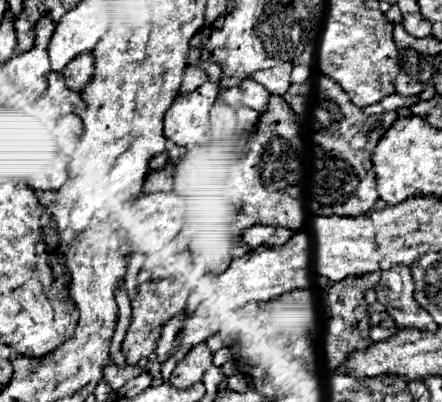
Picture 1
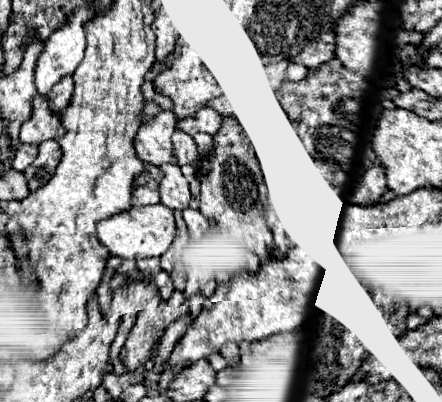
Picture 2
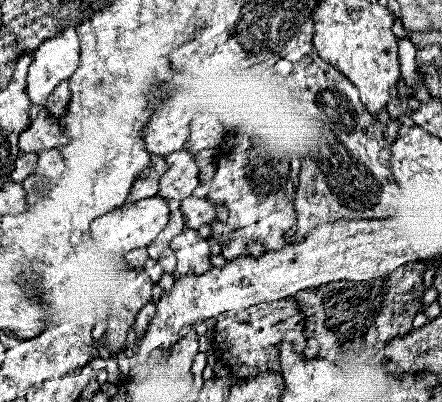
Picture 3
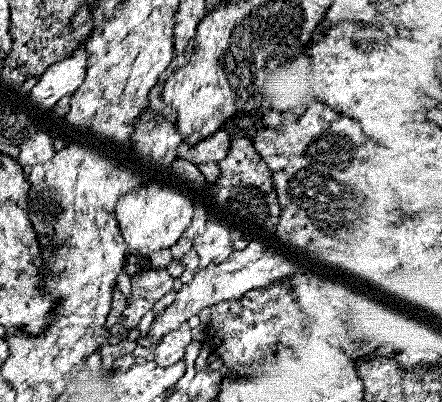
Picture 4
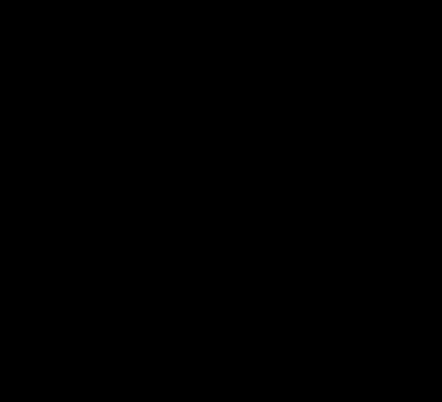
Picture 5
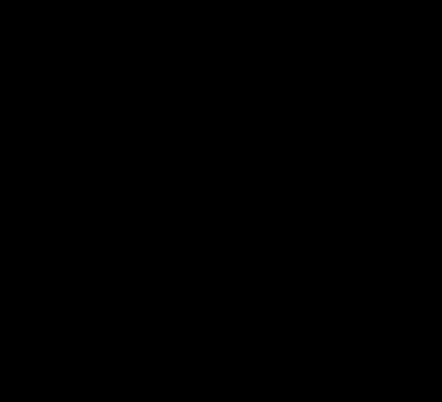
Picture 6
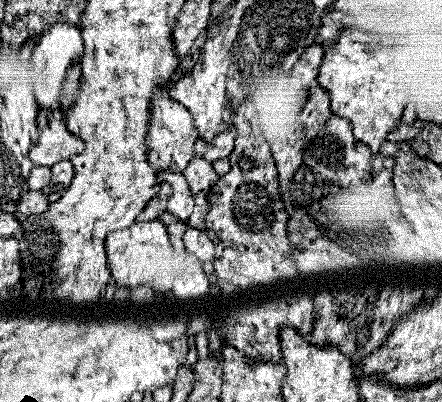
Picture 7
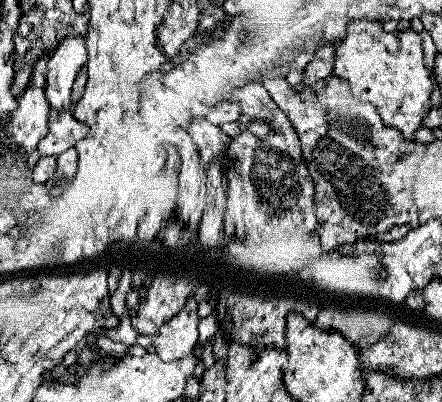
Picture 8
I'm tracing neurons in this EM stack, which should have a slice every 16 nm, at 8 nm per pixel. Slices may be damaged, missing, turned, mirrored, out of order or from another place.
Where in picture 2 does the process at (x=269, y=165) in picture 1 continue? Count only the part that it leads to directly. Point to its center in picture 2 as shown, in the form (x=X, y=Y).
(x=233, y=190)

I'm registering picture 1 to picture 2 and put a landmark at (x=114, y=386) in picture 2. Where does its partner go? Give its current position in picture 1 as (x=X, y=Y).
(x=116, y=378)

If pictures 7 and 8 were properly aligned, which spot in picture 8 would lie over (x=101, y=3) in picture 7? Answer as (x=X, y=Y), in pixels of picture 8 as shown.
(x=102, y=8)

